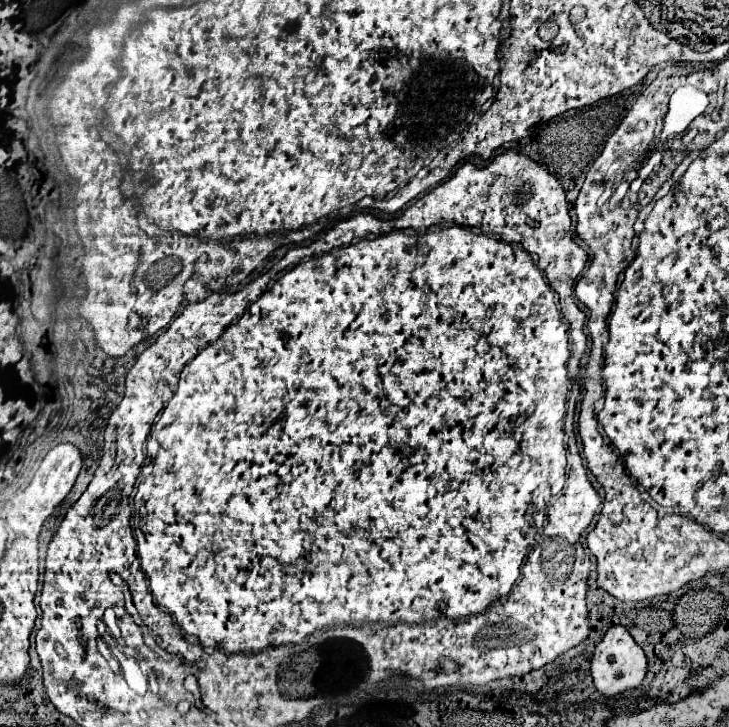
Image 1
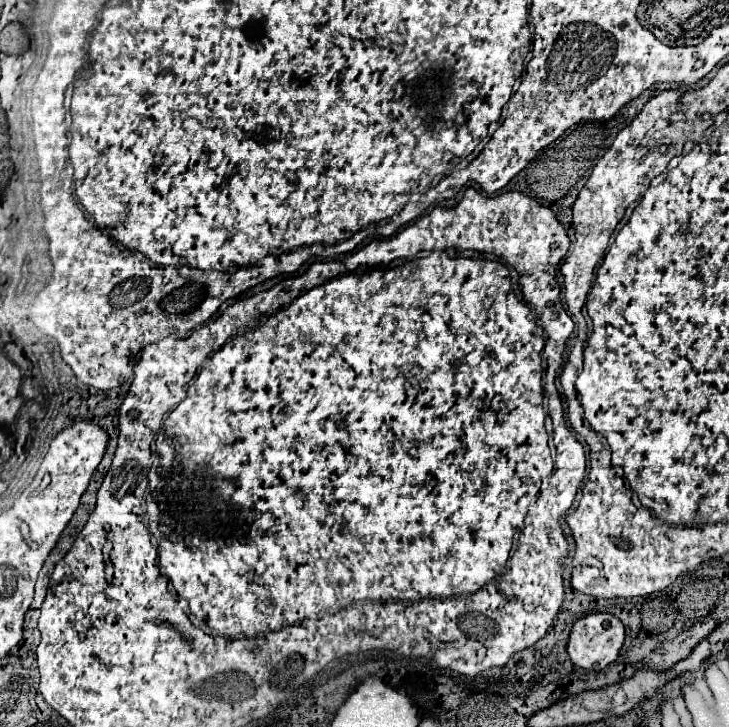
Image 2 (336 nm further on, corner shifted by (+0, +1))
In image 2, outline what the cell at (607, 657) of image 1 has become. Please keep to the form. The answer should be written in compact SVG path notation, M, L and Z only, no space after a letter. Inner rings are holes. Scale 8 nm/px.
M588 614L570 632L570 660L584 670L604 670L620 656L624 638L624 624L616 616Z

